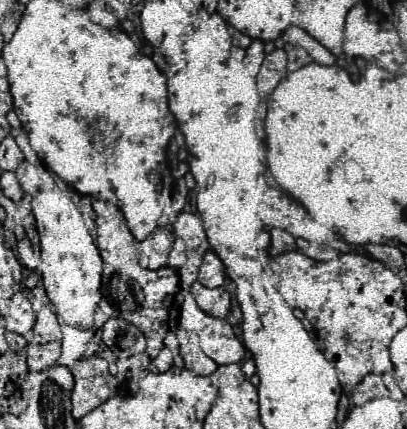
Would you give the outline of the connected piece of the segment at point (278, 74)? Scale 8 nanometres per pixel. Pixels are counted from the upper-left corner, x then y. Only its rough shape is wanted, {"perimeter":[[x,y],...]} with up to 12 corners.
{"perimeter":[[287,54],[267,56],[257,82],[263,100],[287,74]]}

